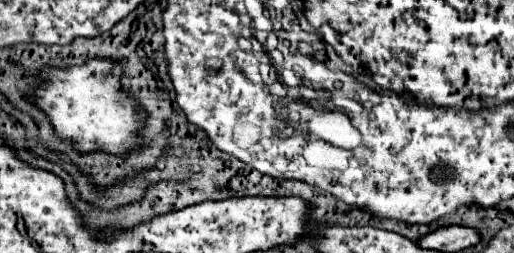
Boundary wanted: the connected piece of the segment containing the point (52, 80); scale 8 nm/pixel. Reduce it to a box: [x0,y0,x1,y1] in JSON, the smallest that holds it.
[36,60,144,156]

